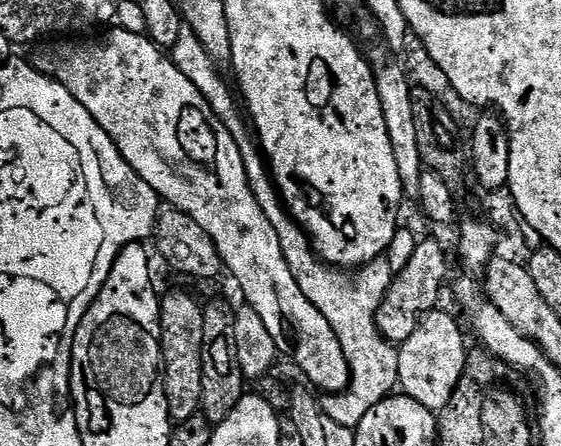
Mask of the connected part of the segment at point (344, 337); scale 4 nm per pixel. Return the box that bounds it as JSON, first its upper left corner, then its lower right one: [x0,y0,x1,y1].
[172,25,399,429]

